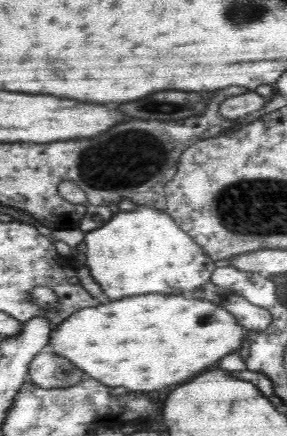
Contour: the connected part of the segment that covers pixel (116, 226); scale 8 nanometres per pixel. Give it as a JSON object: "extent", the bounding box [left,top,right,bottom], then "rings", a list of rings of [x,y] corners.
{"extent":[84,205,215,300],"rings":[[[137,205],[137,208],[133,211],[118,211],[118,213],[112,214],[112,217],[104,225],[96,228],[92,231],[84,233],[84,243],[86,243],[86,266],[90,269],[89,275],[92,275],[93,280],[98,283],[103,292],[103,298],[105,300],[116,300],[122,299],[126,296],[144,295],[151,293],[166,293],[166,294],[192,294],[194,289],[199,289],[201,291],[205,283],[211,281],[211,275],[215,268],[214,261],[208,256],[208,253],[202,249],[187,232],[181,229],[179,224],[177,224],[169,215],[168,212],[160,211],[159,209],[154,209],[153,207],[148,207],[147,205]]]}

